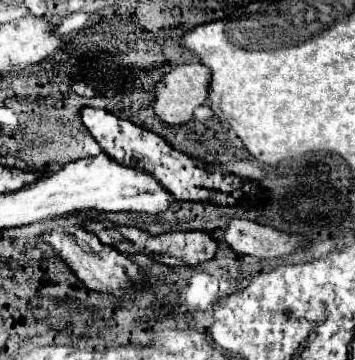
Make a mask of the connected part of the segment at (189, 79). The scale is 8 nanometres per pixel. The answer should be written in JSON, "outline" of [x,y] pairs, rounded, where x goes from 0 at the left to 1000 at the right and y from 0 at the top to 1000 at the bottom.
{"outline":[[[561,169],[504,181],[437,242],[437,314],[476,347],[515,347],[544,325],[549,297],[583,281],[594,192]]]}

